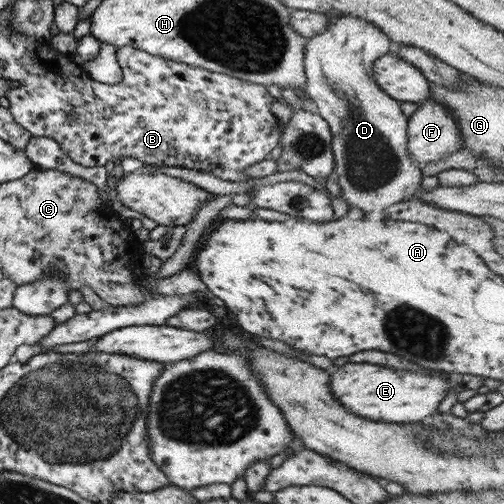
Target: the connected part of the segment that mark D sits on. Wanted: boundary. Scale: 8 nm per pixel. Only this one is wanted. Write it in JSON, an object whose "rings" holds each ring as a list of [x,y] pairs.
{"rings":[[[329,16],[329,26],[323,32],[311,36],[303,44],[303,72],[305,94],[314,105],[313,110],[325,121],[331,132],[333,172],[341,198],[348,205],[363,213],[385,209],[411,200],[423,176],[421,167],[407,153],[407,117],[401,113],[399,102],[389,97],[373,79],[371,66],[377,58],[392,51],[389,38],[373,24],[355,16]]]}

